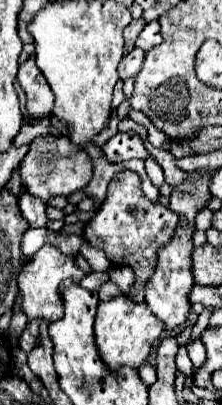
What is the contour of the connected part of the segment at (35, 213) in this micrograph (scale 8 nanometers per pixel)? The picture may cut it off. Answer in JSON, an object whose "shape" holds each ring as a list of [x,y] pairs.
{"shape":[[[22,191],[18,195],[18,207],[30,227],[46,227],[46,203],[42,199],[36,199],[34,195],[28,195],[28,191]]]}

